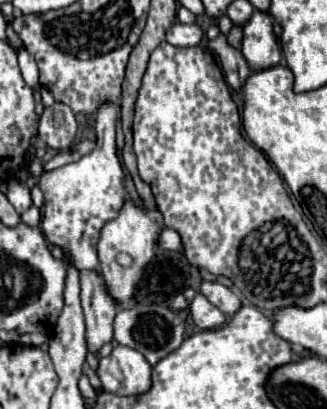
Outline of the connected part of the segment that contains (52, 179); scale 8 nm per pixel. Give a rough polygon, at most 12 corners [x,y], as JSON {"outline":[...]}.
{"outline":[[117,109],[95,113],[97,147],[45,171],[41,229],[97,269],[103,223],[125,199]]}

